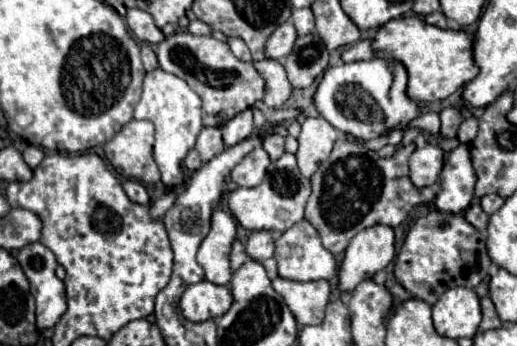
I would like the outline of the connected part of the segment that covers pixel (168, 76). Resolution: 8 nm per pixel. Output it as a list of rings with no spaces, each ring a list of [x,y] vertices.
[[[154,69],[144,77],[142,99],[134,109],[136,119],[148,119],[156,127],[156,141],[154,141],[154,159],[162,173],[162,183],[166,187],[176,187],[184,181],[182,161],[186,153],[194,147],[198,133],[202,131],[202,101],[200,97],[188,87],[188,83],[172,73],[162,69]]]

